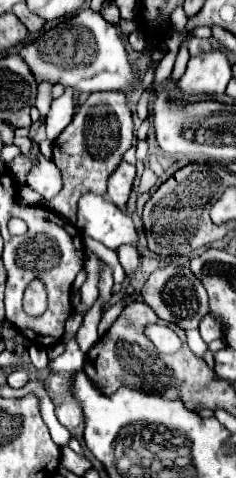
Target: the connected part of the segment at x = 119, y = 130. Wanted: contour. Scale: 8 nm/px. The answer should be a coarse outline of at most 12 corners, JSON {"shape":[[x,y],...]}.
{"shape":[[93,92],[53,144],[63,188],[47,202],[75,224],[85,192],[133,144],[125,94]]}

